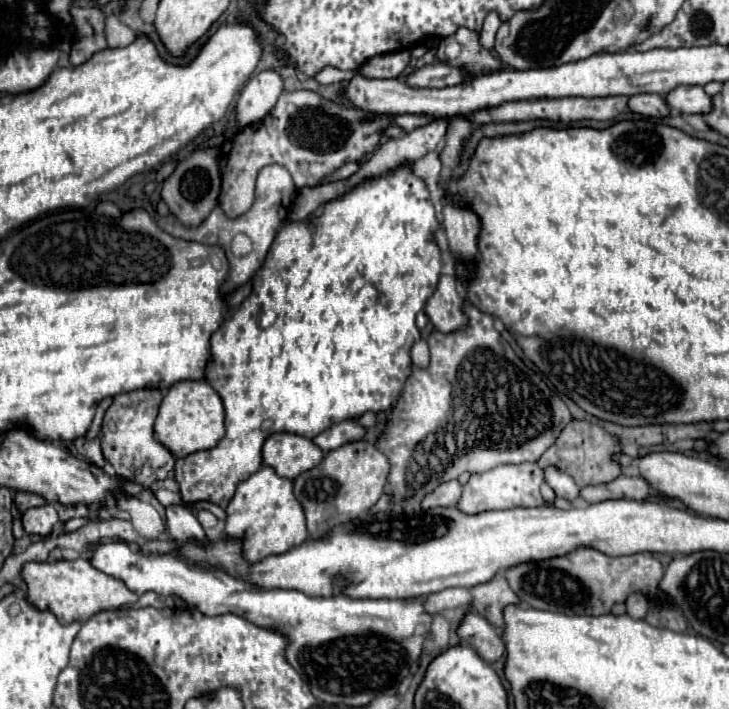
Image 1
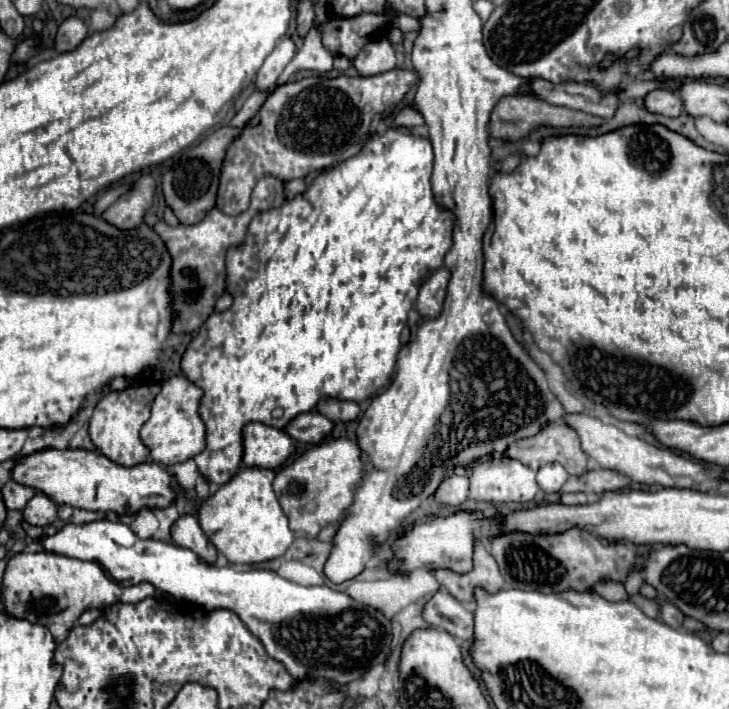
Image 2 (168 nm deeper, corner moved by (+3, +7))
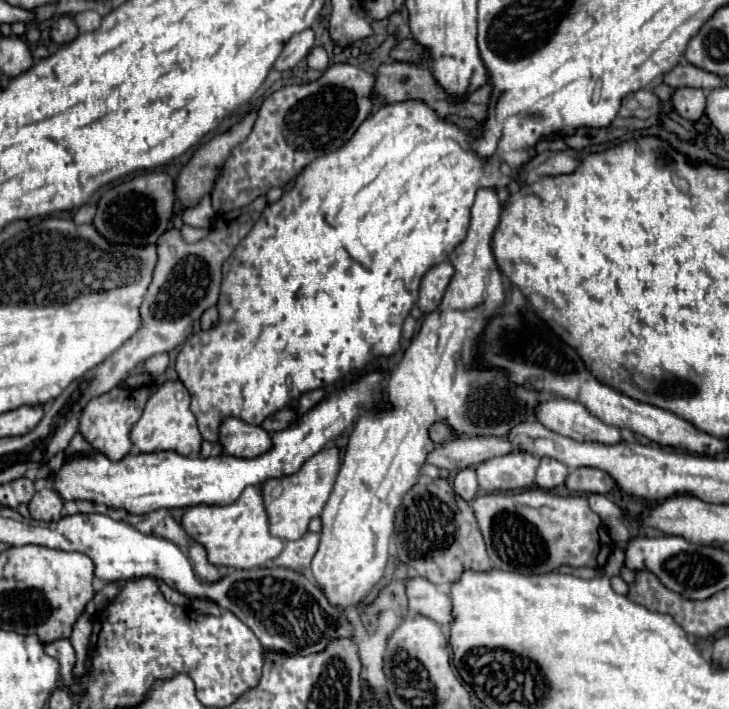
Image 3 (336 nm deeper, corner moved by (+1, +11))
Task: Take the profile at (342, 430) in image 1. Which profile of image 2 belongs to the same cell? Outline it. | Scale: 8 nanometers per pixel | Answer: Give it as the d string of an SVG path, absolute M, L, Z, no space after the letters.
M320 412L300 414L284 428L284 432L290 434L290 438L294 438L298 442L308 442L308 444L322 442L324 438L328 438L332 434L332 430L334 430L334 422L326 416L322 416Z

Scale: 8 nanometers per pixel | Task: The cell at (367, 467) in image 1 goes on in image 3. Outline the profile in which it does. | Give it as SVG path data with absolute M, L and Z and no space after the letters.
M328 446L328 448L320 450L318 454L314 454L312 458L308 458L296 474L268 480L260 486L264 508L268 512L268 528L270 528L272 536L282 538L282 540L298 540L308 532L308 522L314 516L320 516L320 512L332 492L334 480L338 476L338 468L340 468L338 448Z

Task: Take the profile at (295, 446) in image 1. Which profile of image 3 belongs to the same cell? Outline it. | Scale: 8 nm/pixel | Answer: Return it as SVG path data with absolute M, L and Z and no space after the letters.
M224 418L224 424L220 424L220 446L224 454L236 458L256 458L270 450L272 438L260 426L238 418Z

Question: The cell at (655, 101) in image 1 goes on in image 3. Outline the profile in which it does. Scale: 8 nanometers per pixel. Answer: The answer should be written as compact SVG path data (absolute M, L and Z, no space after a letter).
M678 88L672 96L672 104L682 118L696 122L704 116L706 92L702 88Z

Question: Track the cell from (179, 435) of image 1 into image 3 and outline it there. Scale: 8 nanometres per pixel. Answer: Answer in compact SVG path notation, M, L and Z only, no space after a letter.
M166 380L146 402L140 420L130 430L130 440L138 452L162 452L172 450L182 456L198 456L202 436L196 426L196 418L190 412L190 396L180 380Z

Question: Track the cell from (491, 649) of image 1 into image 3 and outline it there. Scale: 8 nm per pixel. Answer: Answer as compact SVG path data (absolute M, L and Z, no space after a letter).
M422 576L408 578L406 596L408 596L408 608L412 612L418 612L438 624L450 624L452 620L450 596L430 580L424 580Z

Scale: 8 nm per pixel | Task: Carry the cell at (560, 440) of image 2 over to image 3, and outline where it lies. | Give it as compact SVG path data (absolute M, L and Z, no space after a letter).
M460 438L460 440L448 440L434 448L426 462L438 466L440 470L464 470L470 466L478 466L484 460L490 460L494 456L510 454L514 452L514 446L508 440L502 438Z

